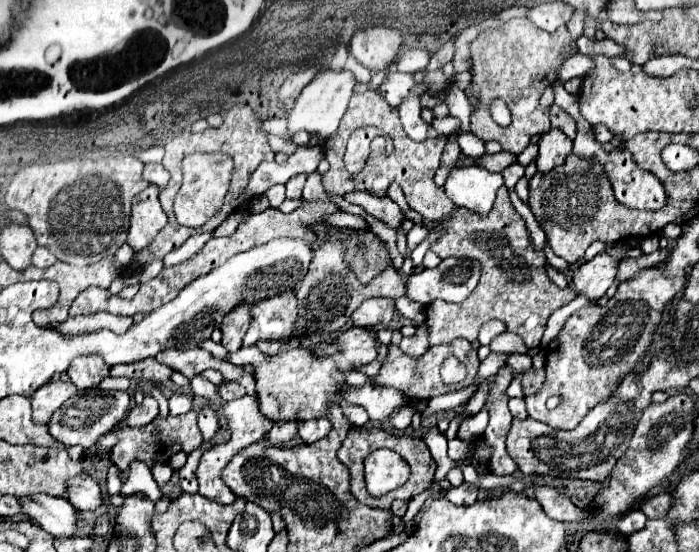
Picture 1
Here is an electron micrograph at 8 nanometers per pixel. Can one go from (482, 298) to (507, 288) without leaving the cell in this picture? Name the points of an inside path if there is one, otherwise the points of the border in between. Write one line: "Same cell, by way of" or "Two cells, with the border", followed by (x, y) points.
Same cell, by way of (494, 290)

